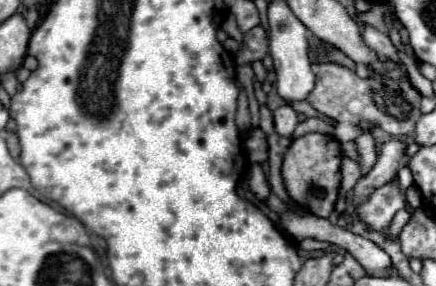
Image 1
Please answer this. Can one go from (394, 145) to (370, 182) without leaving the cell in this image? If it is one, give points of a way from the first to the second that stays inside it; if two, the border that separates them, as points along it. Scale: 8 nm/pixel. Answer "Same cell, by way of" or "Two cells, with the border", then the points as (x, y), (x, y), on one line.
Same cell, by way of (386, 164)

